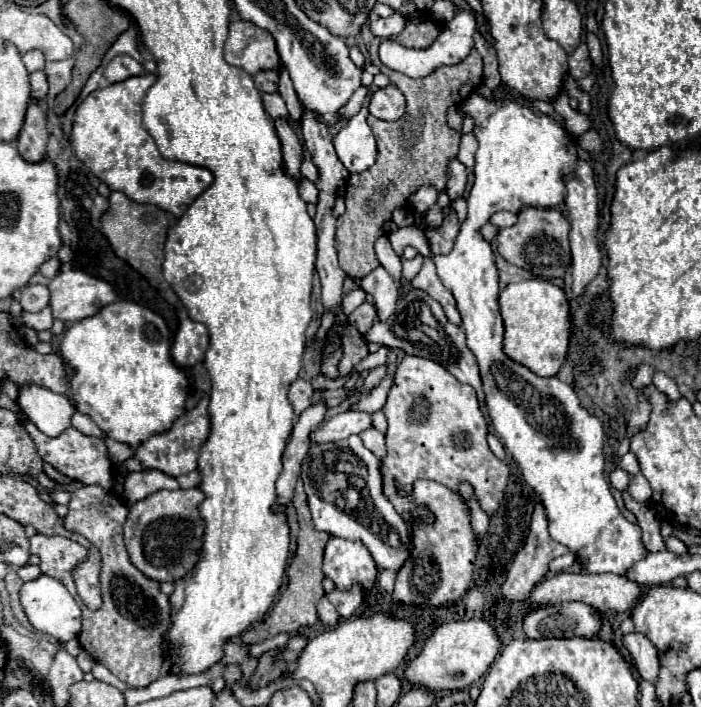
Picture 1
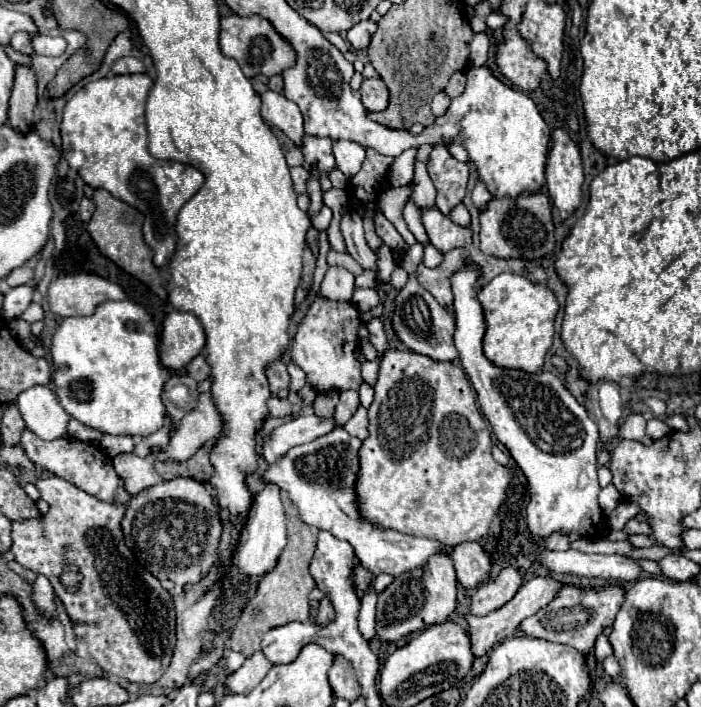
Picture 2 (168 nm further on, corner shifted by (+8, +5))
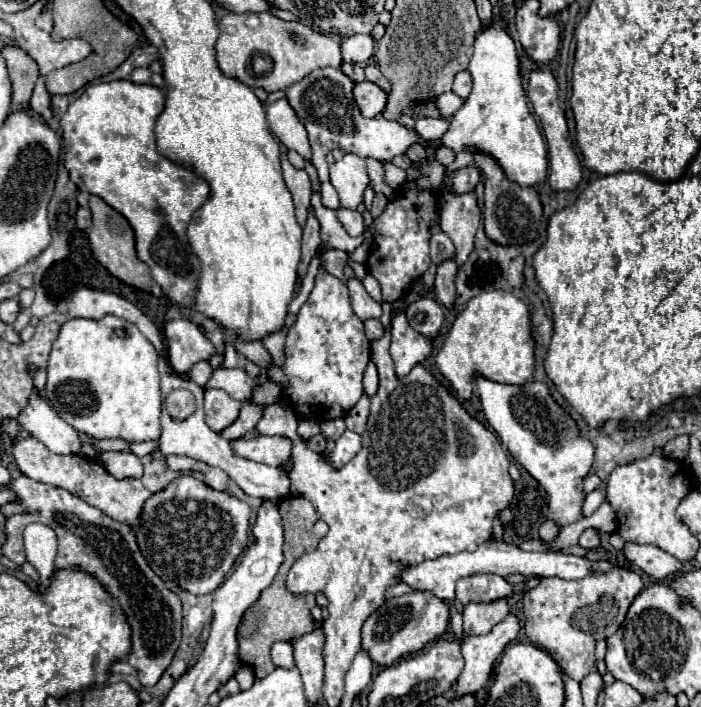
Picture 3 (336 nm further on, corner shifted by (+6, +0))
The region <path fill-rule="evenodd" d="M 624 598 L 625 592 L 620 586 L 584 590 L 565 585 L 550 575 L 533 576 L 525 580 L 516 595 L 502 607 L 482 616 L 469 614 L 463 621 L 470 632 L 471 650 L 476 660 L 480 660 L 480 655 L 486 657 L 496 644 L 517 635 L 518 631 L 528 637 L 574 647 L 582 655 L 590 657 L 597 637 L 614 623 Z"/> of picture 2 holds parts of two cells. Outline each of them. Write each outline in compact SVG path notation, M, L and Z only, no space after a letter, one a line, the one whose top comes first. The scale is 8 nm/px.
M546 575L546 577L533 576L525 580L516 595L502 607L482 616L467 615L463 621L466 623L468 632L470 632L471 650L476 660L480 660L480 655L482 655L482 658L486 657L487 653L506 637L517 635L522 620L535 615L540 609L549 605L564 586L564 583L554 577L550 577L550 575Z
M566 584L549 605L540 609L535 615L522 620L519 631L528 637L574 647L582 655L590 657L594 651L597 637L603 633L604 628L614 623L624 598L625 592L620 586L584 590L578 586Z

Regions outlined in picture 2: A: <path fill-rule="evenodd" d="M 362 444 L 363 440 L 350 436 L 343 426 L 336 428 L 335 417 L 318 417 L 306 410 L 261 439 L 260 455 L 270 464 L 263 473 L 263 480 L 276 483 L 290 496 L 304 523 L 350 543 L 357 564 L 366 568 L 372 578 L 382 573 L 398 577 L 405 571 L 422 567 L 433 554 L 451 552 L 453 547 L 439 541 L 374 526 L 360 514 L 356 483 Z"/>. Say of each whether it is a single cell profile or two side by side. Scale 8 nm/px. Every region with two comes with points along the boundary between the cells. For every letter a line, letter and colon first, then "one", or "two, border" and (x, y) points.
A: two, border (335, 428), (309, 442), (292, 446), (275, 462), (270, 464)

